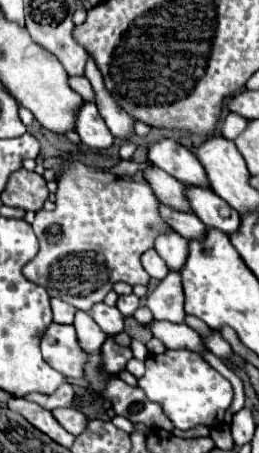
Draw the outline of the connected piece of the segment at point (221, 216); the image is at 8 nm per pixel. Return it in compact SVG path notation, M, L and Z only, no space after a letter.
M186 186L188 188L188 200L192 204L192 212L208 226L208 228L218 228L226 234L236 232L240 226L238 212L228 206L228 202L220 200L210 188L200 188L200 186Z

